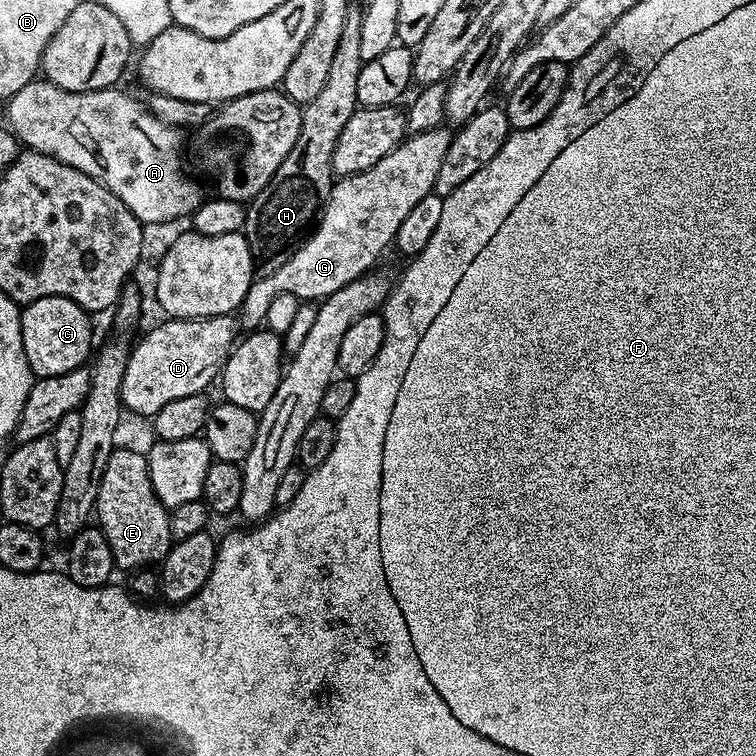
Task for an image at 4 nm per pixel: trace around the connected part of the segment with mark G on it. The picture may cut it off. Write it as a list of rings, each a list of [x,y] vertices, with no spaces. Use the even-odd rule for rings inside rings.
[[[441,126],[429,132],[418,132],[401,140],[398,147],[390,150],[370,170],[362,170],[353,176],[341,176],[333,183],[332,197],[324,208],[320,224],[312,231],[312,237],[291,256],[282,266],[269,271],[261,278],[253,279],[248,293],[238,309],[238,320],[245,329],[256,330],[264,324],[266,310],[270,310],[270,302],[278,294],[294,294],[301,301],[319,302],[330,294],[342,290],[350,282],[360,276],[371,273],[376,259],[395,241],[398,228],[405,221],[410,210],[434,192],[438,170],[442,167],[442,158],[446,158],[446,150],[452,142],[453,133]]]

